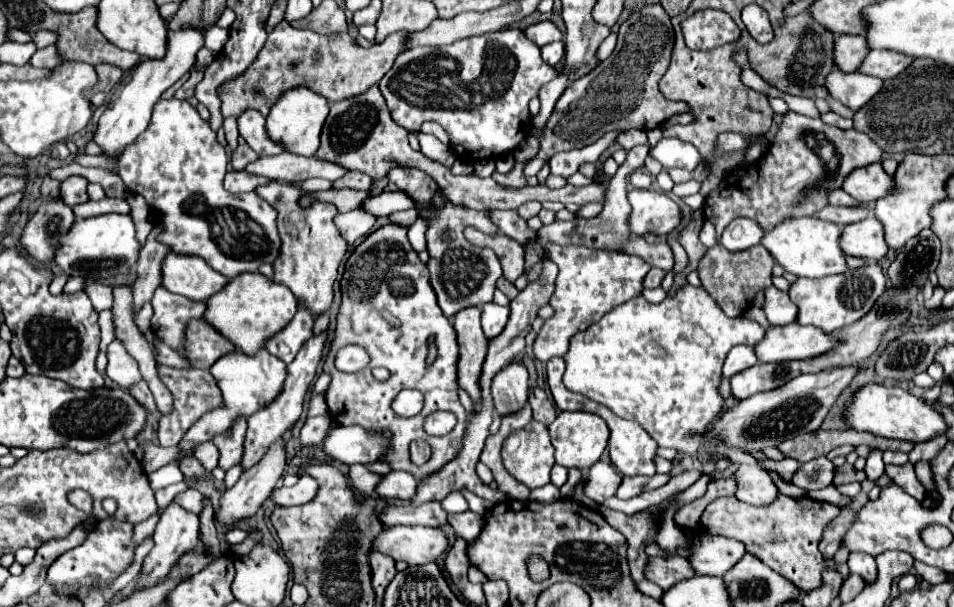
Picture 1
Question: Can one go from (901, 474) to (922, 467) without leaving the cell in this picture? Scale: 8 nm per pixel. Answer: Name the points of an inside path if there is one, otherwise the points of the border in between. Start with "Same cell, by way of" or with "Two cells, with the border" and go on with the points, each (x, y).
Two cells, with the border (914, 466), (916, 477), (924, 486), (924, 489), (926, 490), (926, 495)

